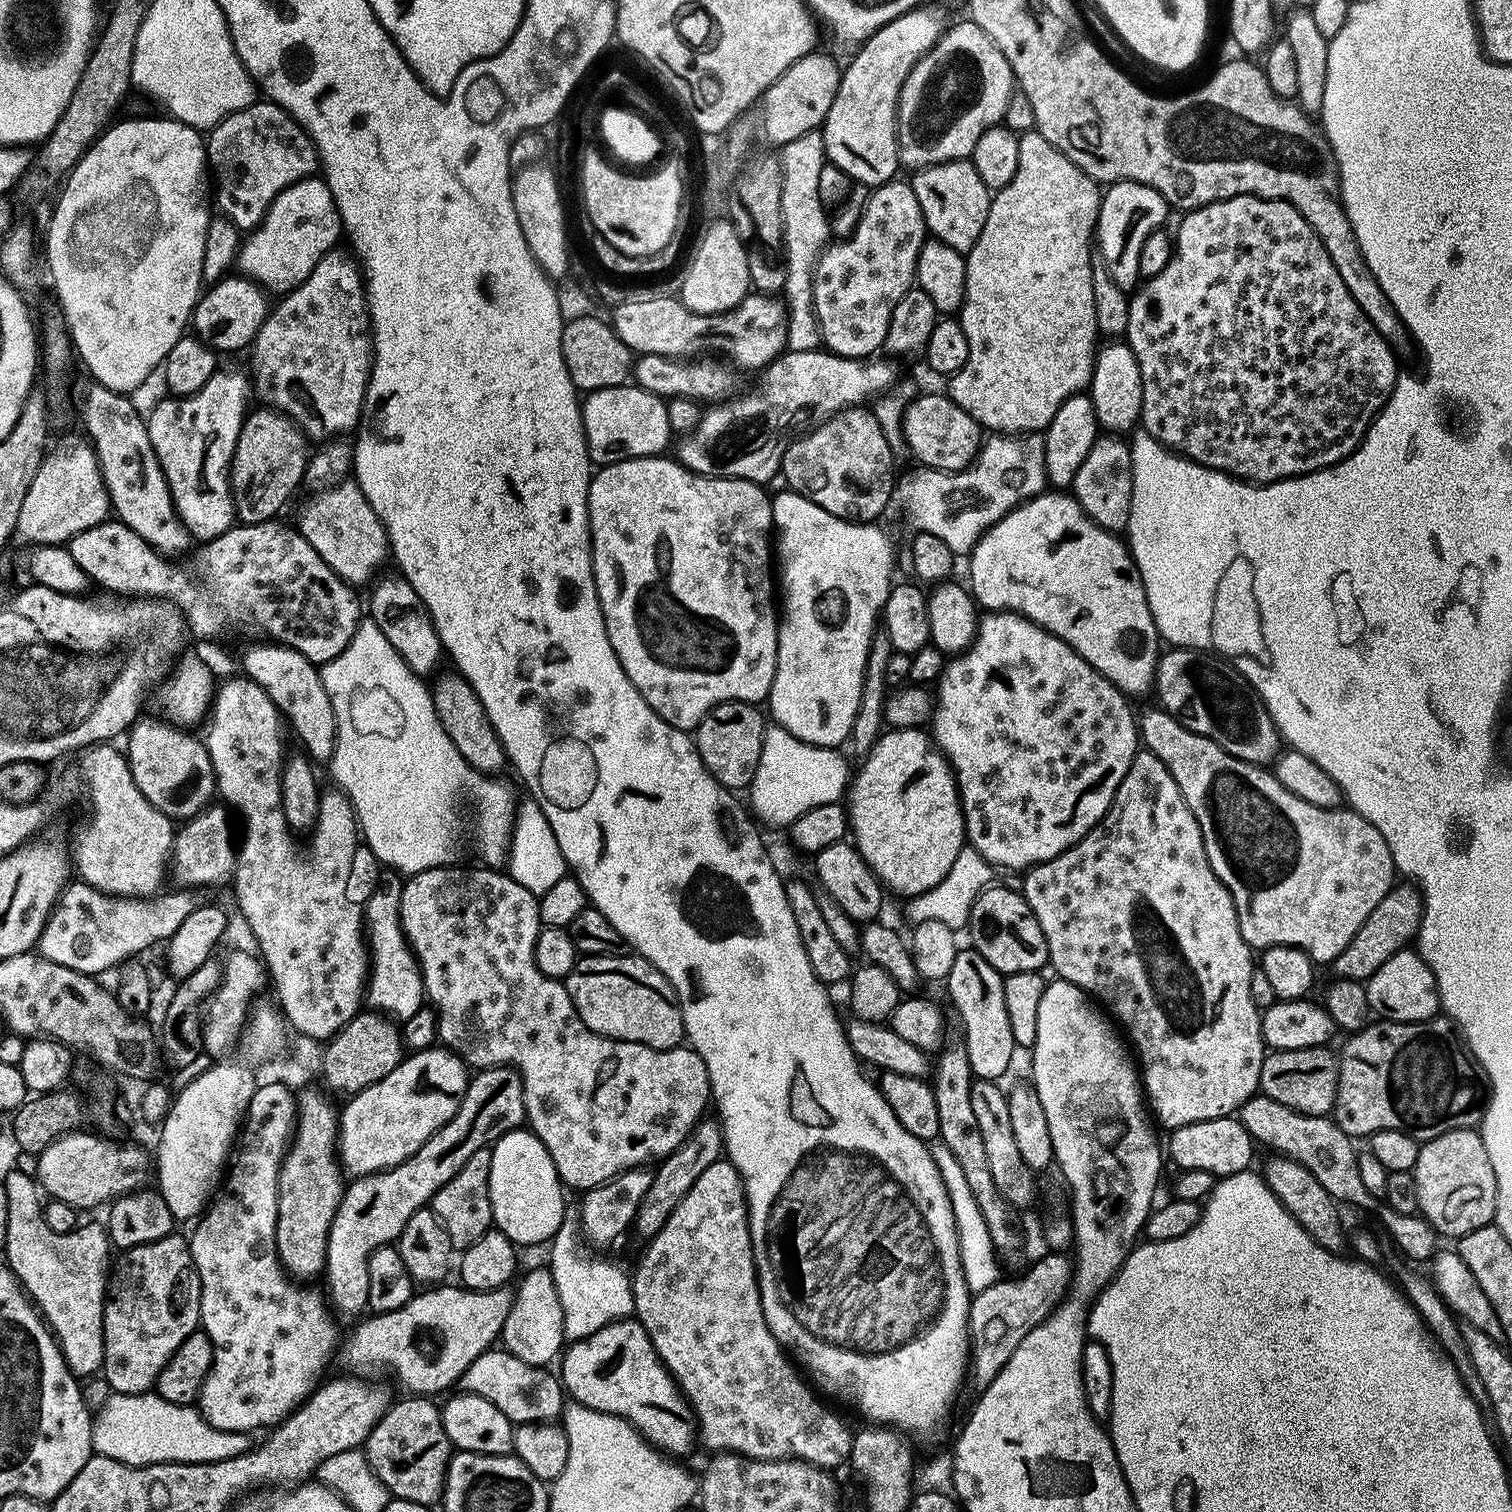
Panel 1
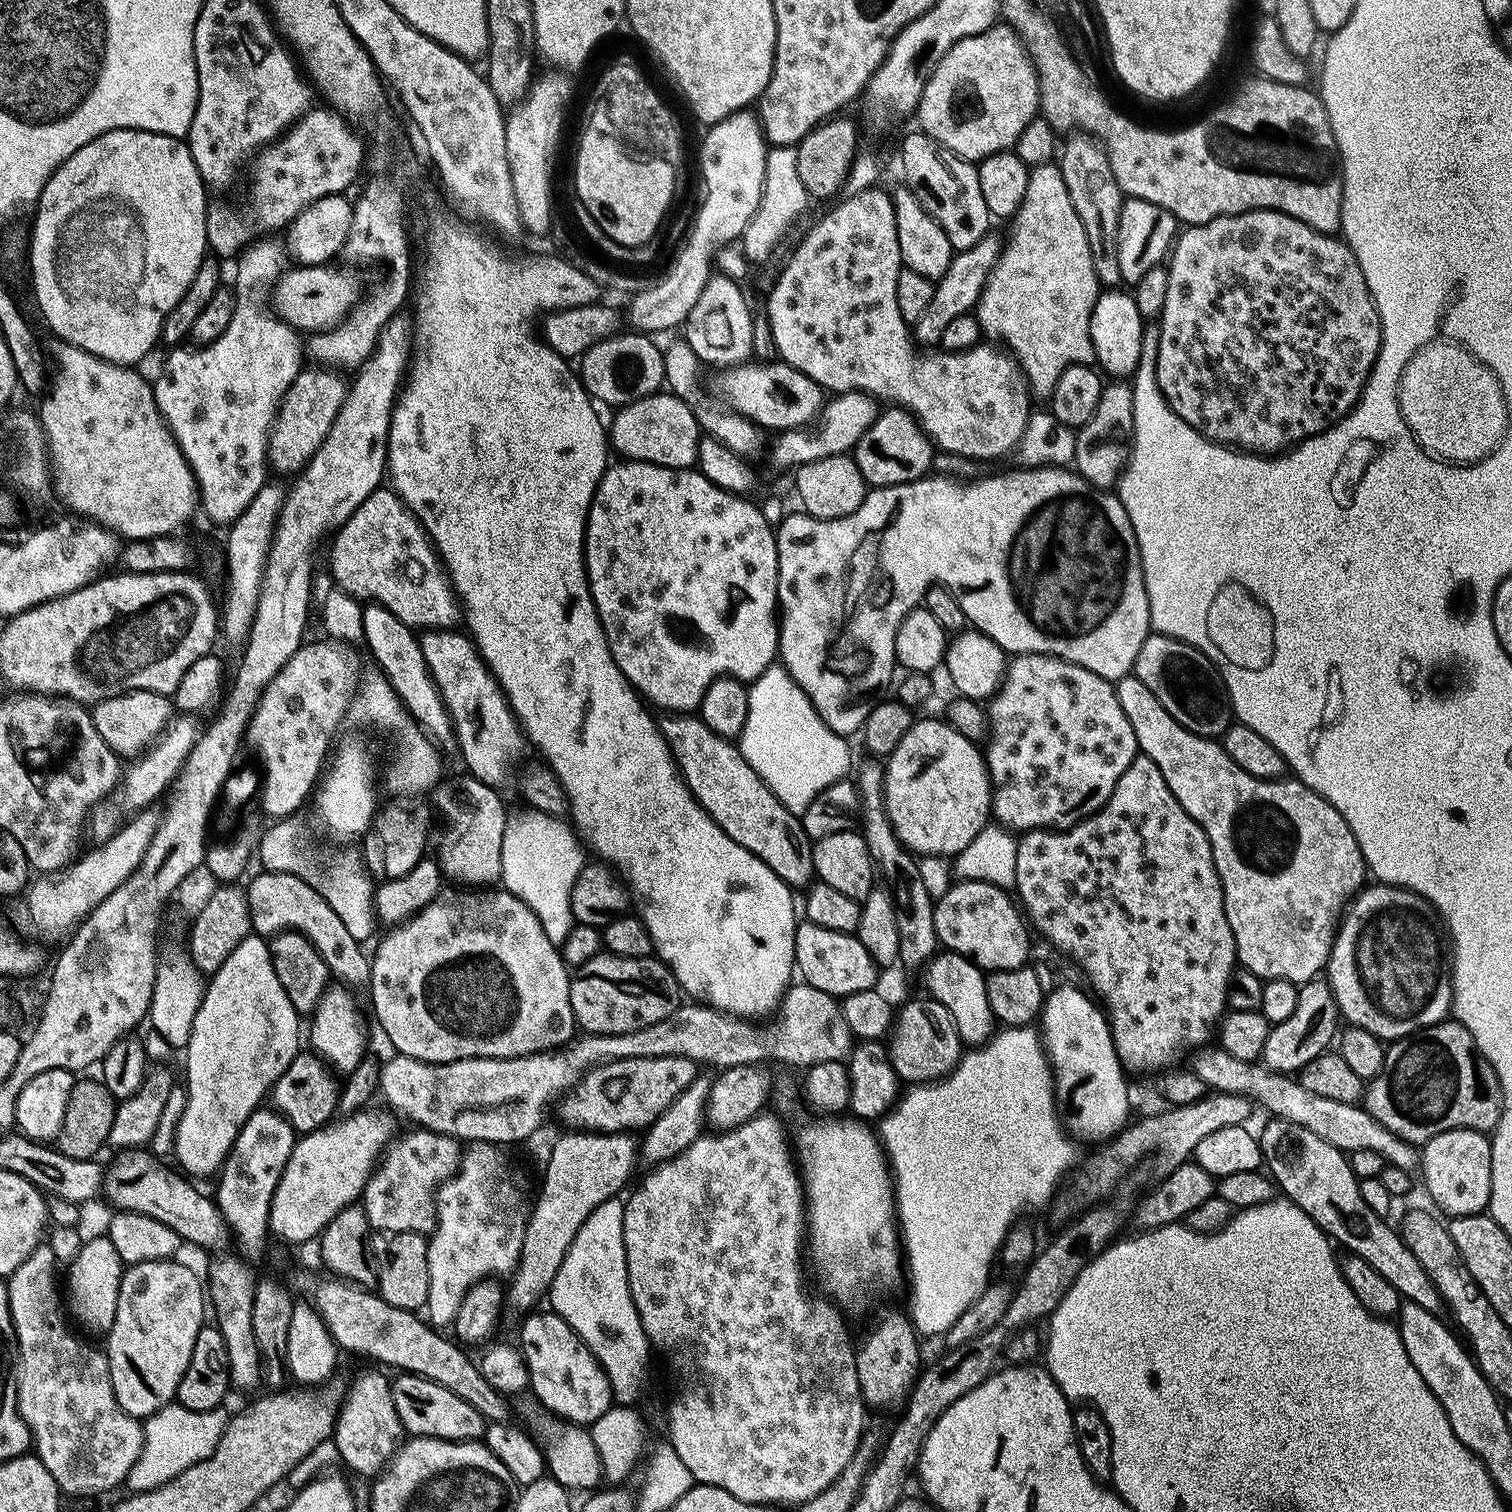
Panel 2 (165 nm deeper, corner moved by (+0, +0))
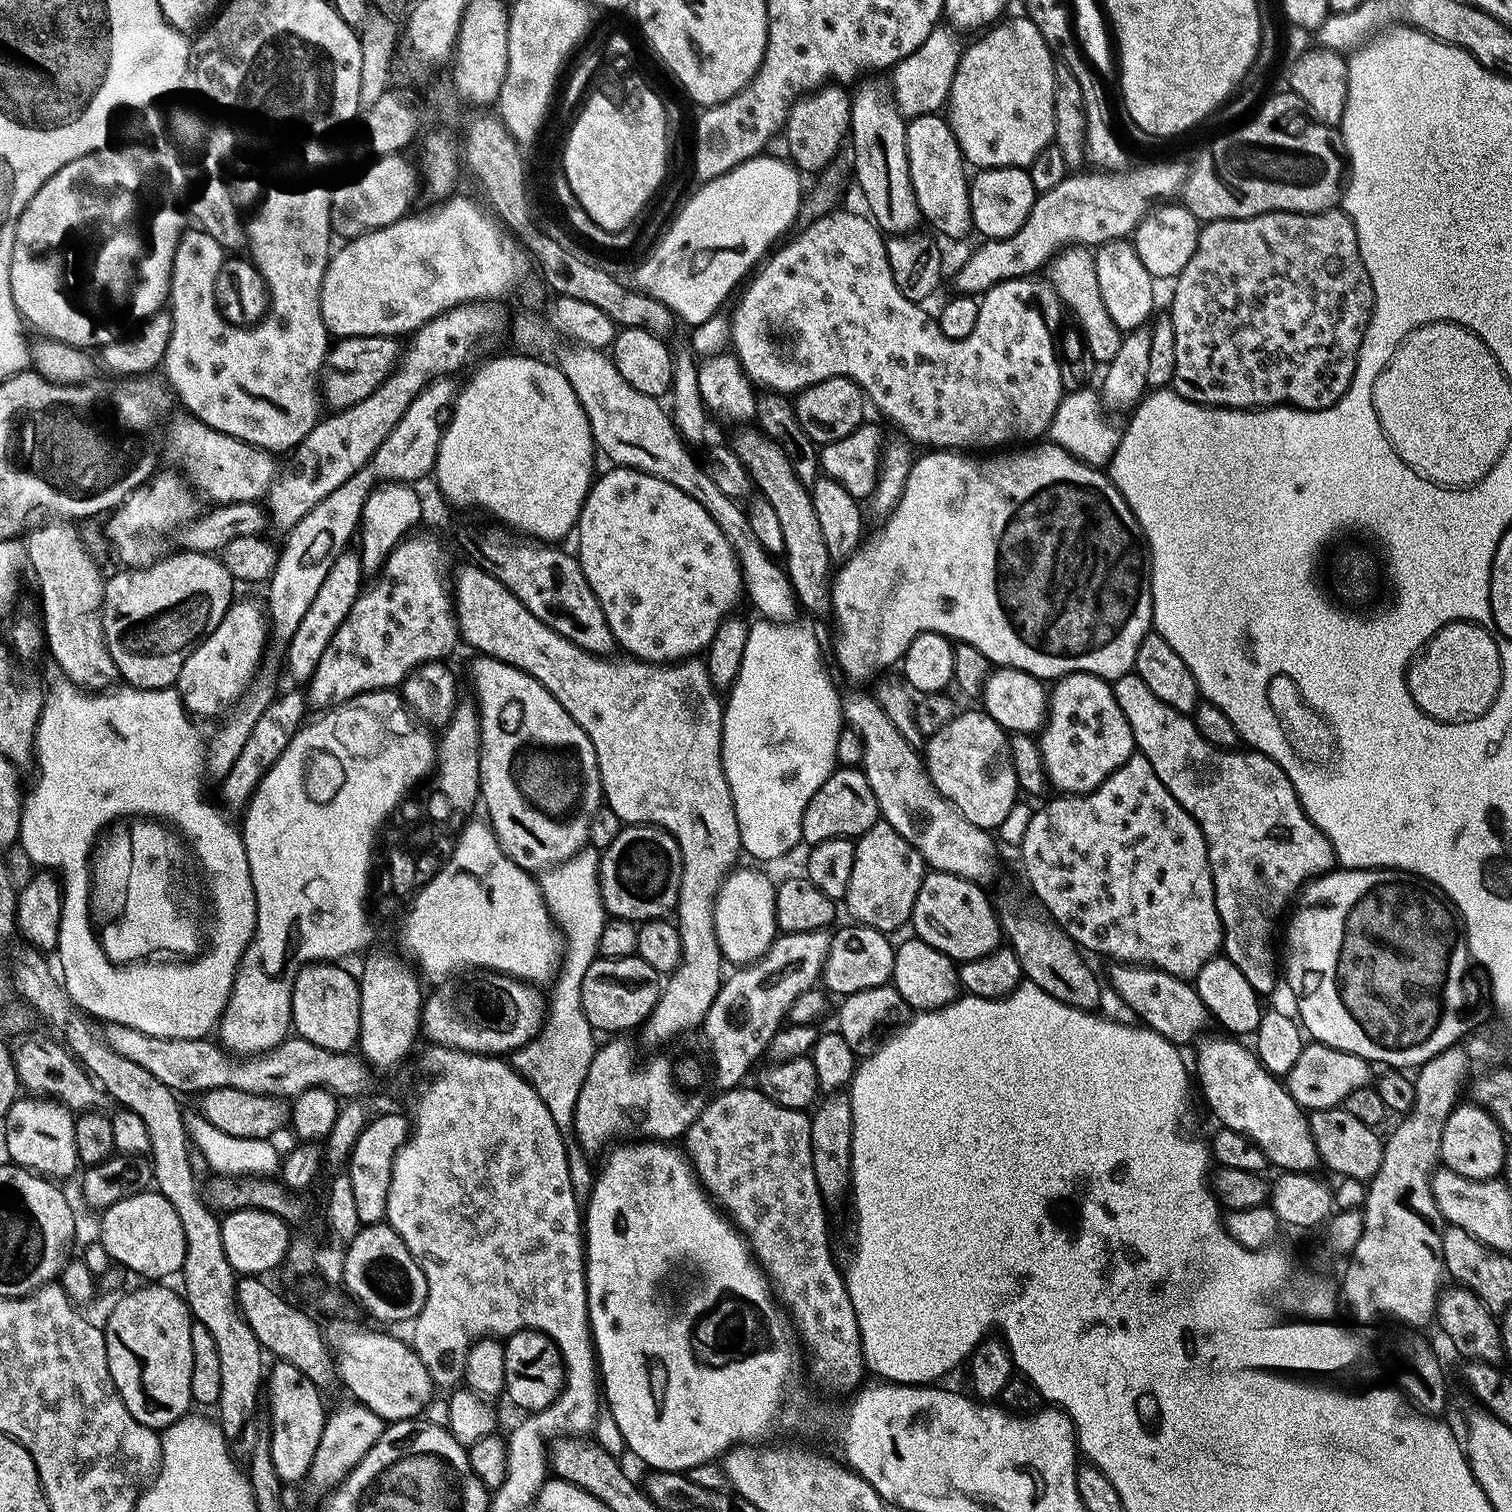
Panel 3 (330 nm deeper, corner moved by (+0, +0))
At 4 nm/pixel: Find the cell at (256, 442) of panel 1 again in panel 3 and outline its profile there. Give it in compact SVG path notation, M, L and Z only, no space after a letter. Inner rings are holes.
M346 336L337 339L328 349L328 358L318 381L320 394L325 405L332 410L349 408L365 400L396 367L402 344L390 336Z

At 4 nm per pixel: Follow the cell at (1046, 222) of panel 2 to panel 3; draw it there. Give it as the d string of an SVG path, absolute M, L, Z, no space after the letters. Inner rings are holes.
M1084 246L1065 248L1063 252L1056 253L1047 265L1046 279L1060 296L1061 305L1065 309L1072 308L1073 314L1076 315L1075 323L1087 342L1088 349L1092 351L1097 365L1106 366L1110 358L1118 354L1122 329L1114 322L1114 318L1110 318L1106 302L1102 302L1102 290L1098 290L1095 255Z

